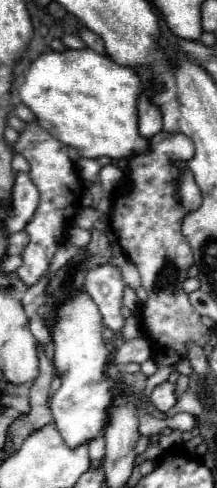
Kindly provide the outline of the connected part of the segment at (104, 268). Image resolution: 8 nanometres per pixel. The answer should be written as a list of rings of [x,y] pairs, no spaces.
[[[100,265],[98,269],[90,269],[90,273],[86,273],[86,291],[96,301],[104,325],[112,331],[122,331],[124,319],[120,315],[120,307],[124,281],[120,269],[114,265]]]

